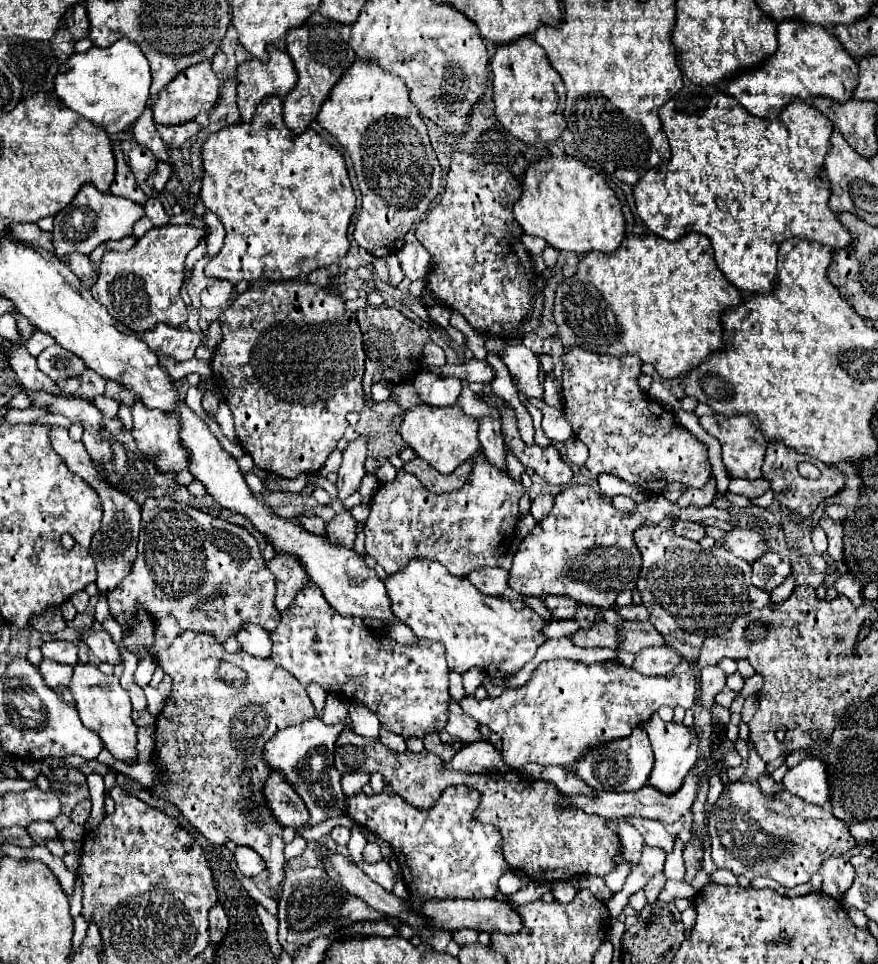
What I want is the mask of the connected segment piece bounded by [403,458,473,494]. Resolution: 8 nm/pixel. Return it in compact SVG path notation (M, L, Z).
M415 458L415 460L407 462L403 468L405 468L409 474L417 476L427 490L431 490L431 492L435 492L435 494L445 494L445 492L459 490L459 488L467 482L467 478L469 478L469 474L471 474L471 468L473 468L473 462L471 462L471 460L463 462L463 466L459 466L459 468L457 468L455 472L451 472L451 474L439 474L435 468L427 466L427 462L423 462L421 458Z

